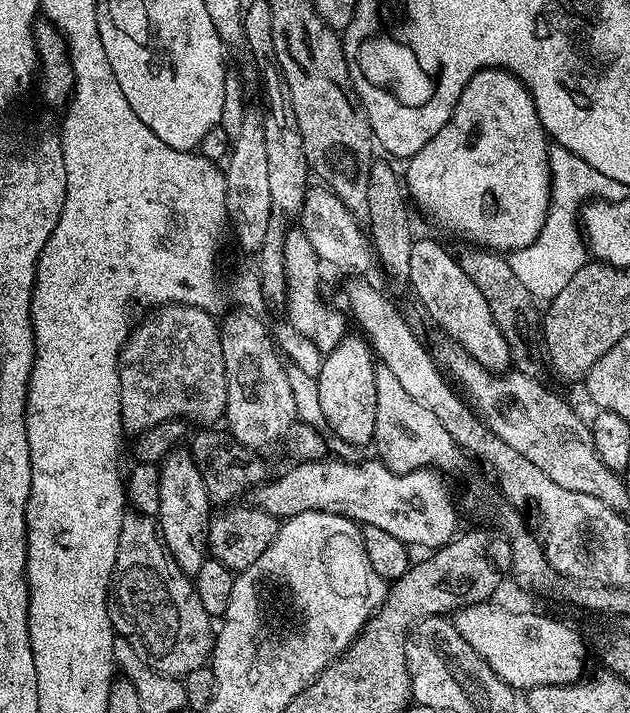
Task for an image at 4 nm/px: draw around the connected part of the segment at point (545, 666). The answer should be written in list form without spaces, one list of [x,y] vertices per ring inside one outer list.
[[[496,602],[471,604],[455,613],[456,629],[466,642],[513,690],[531,690],[550,684],[574,684],[581,679],[580,659],[584,656],[584,640],[568,624],[555,620],[552,616],[539,616],[536,612],[511,612],[508,608],[499,608]]]

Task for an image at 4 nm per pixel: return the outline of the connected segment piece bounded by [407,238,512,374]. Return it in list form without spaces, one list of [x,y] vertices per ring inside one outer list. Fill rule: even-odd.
[[[413,239],[407,283],[412,284],[411,295],[420,301],[427,319],[435,327],[437,324],[448,335],[445,337],[459,346],[471,360],[478,361],[497,374],[511,365],[506,338],[502,330],[498,330],[494,314],[490,314],[490,306],[486,306],[486,298],[482,298],[482,290],[466,278],[466,270],[462,270],[459,259],[453,253],[451,256],[438,241]]]

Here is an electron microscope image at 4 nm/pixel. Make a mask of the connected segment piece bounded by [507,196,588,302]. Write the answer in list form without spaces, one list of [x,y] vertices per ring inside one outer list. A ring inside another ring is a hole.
[[[560,196],[560,200],[551,200],[546,222],[543,223],[538,238],[530,246],[507,255],[510,270],[538,300],[547,302],[556,297],[582,265],[587,263],[587,245],[579,223],[579,213],[585,202],[582,196],[568,196],[566,200]]]

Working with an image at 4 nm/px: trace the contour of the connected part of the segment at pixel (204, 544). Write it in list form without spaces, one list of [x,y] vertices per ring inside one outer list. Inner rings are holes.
[[[184,448],[173,449],[173,452],[159,465],[159,469],[160,482],[158,492],[160,501],[158,502],[158,523],[160,525],[160,533],[166,542],[168,552],[174,558],[174,562],[178,562],[178,566],[184,573],[189,578],[192,578],[195,577],[198,570],[202,570],[202,562],[210,552],[208,546],[208,522],[213,515],[214,505],[208,497],[206,482],[202,482],[202,474],[194,462],[191,451]]]

